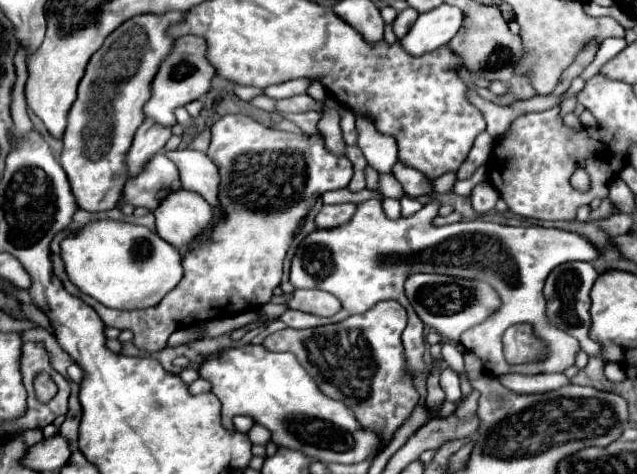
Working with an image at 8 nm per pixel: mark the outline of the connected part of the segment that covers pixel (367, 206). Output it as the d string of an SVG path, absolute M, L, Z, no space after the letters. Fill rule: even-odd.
M365 200L357 204L353 218L345 226L335 226L333 230L317 228L311 234L307 234L297 246L297 252L291 260L289 282L295 288L319 288L331 292L339 298L343 308L333 318L317 318L305 312L287 310L283 314L287 326L295 330L325 326L331 322L341 322L353 314L363 314L365 310L373 308L381 300L395 300L407 310L409 316L407 326L403 330L403 346L409 362L407 370L413 374L413 378L422 375L429 377L431 367L427 367L423 361L424 323L415 314L413 306L409 306L403 284L415 272L439 272L457 278L483 280L497 290L501 298L499 310L493 312L485 322L469 328L460 337L463 347L475 352L475 356L483 360L485 370L491 376L501 376L509 372L553 374L571 368L575 364L577 350L581 348L573 336L547 324L543 282L549 276L549 272L563 262L597 260L599 250L595 248L595 244L577 232L543 228L543 226L523 228L523 226L503 226L493 222L461 222L461 224L435 228L431 220L438 216L439 208L440 204L433 201L425 204L411 218L389 220L383 214L379 200ZM519 322L533 324L533 332L537 334L537 338L545 342L547 352L545 358L541 358L539 362L509 366L509 362L505 362L503 356L501 336L503 330Z

